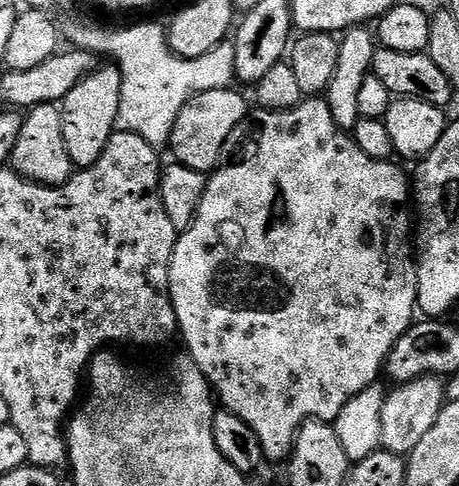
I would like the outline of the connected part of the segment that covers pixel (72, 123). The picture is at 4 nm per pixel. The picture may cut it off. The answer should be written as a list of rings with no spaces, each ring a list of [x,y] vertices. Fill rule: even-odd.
[[[95,66],[94,72],[84,77],[61,101],[62,124],[64,125],[64,145],[68,149],[68,157],[74,162],[75,168],[90,167],[100,161],[100,153],[114,136],[118,126],[120,113],[120,85],[122,72],[117,66]]]

